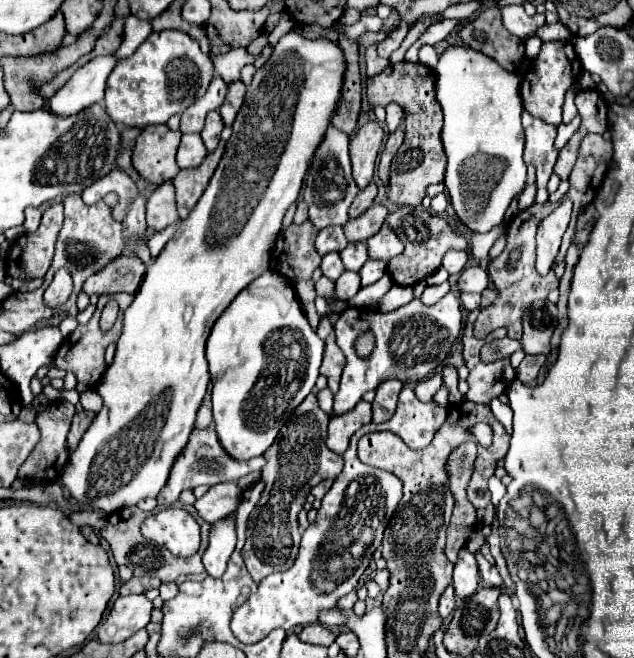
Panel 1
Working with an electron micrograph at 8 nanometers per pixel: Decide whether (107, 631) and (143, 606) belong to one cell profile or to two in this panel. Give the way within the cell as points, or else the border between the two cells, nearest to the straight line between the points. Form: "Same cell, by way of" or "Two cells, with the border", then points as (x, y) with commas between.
Same cell, by way of (108, 625), (125, 616)

